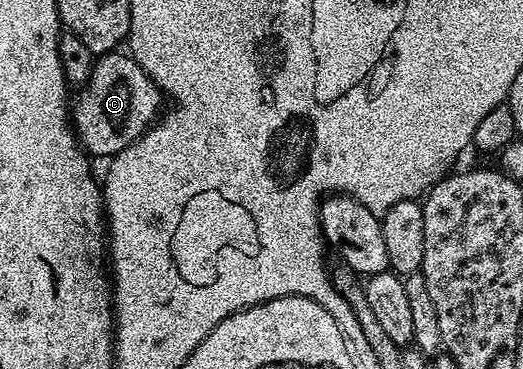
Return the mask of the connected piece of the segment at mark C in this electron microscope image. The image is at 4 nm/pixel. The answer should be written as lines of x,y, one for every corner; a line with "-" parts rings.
126,52
101,55
95,61
90,79
75,94
78,95
75,98
73,95
72,98
74,133
87,155
103,160
124,152
124,148
132,145
141,134
145,134
159,121
162,102
164,103
164,95
153,78

